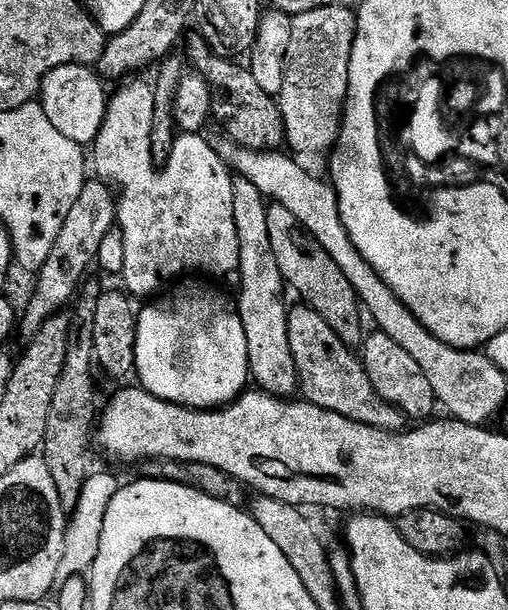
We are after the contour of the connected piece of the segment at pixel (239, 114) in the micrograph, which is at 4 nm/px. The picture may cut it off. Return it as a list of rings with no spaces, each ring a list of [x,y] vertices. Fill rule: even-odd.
[[[193,34],[189,40],[189,54],[187,60],[195,67],[196,75],[201,76],[213,89],[214,121],[225,127],[230,141],[252,152],[275,152],[285,144],[285,123],[281,113],[280,103],[274,97],[262,90],[259,82],[255,82],[255,74],[249,72],[248,67],[239,65],[229,58],[215,56],[209,49],[209,44],[200,34]]]

